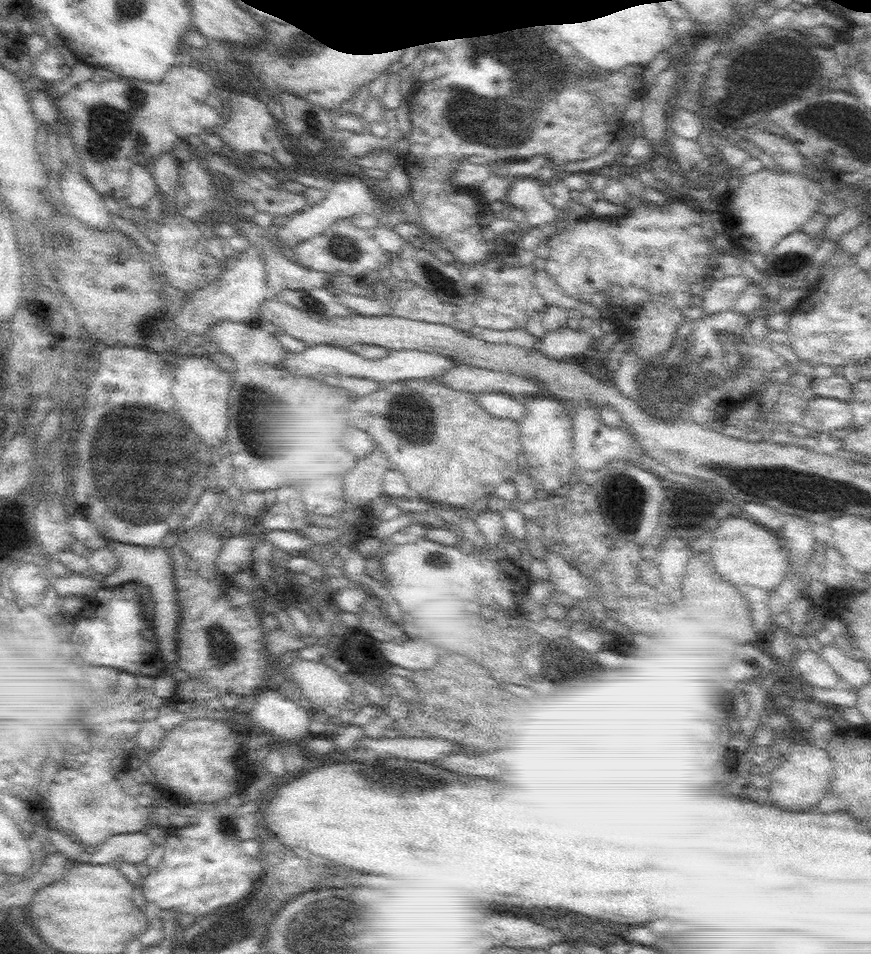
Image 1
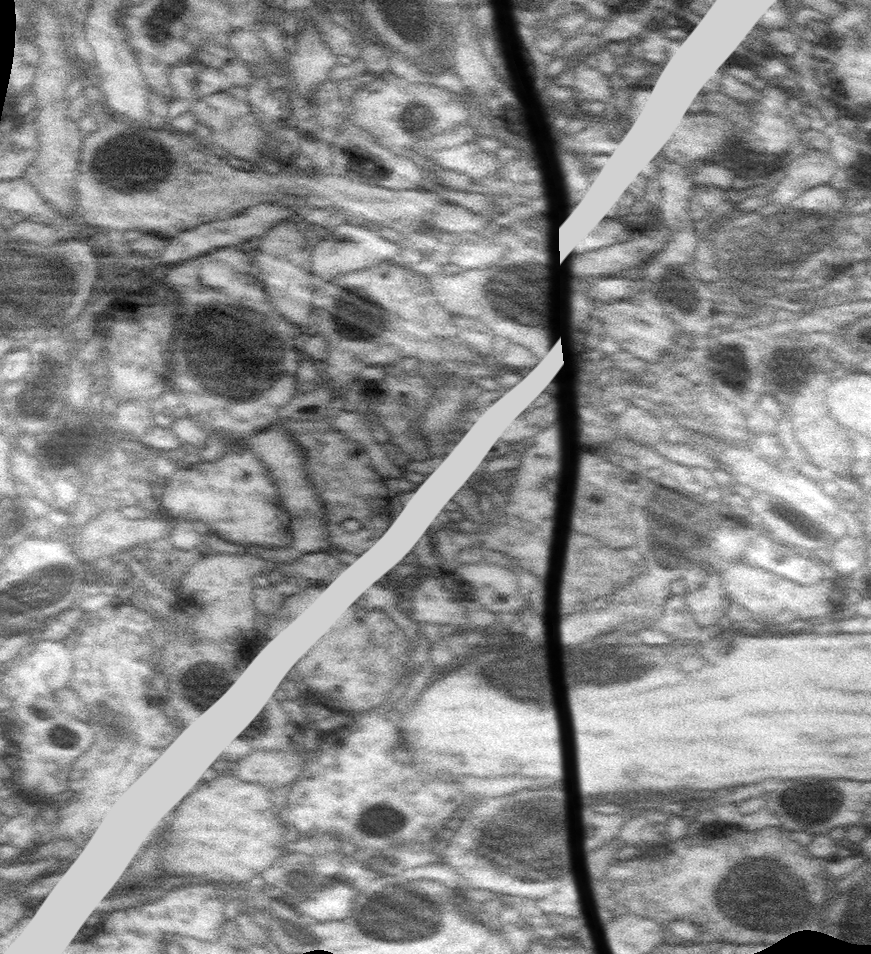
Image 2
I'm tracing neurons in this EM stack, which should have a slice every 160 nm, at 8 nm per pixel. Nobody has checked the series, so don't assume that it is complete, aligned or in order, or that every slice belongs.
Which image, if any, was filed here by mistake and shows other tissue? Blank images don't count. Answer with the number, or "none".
none

